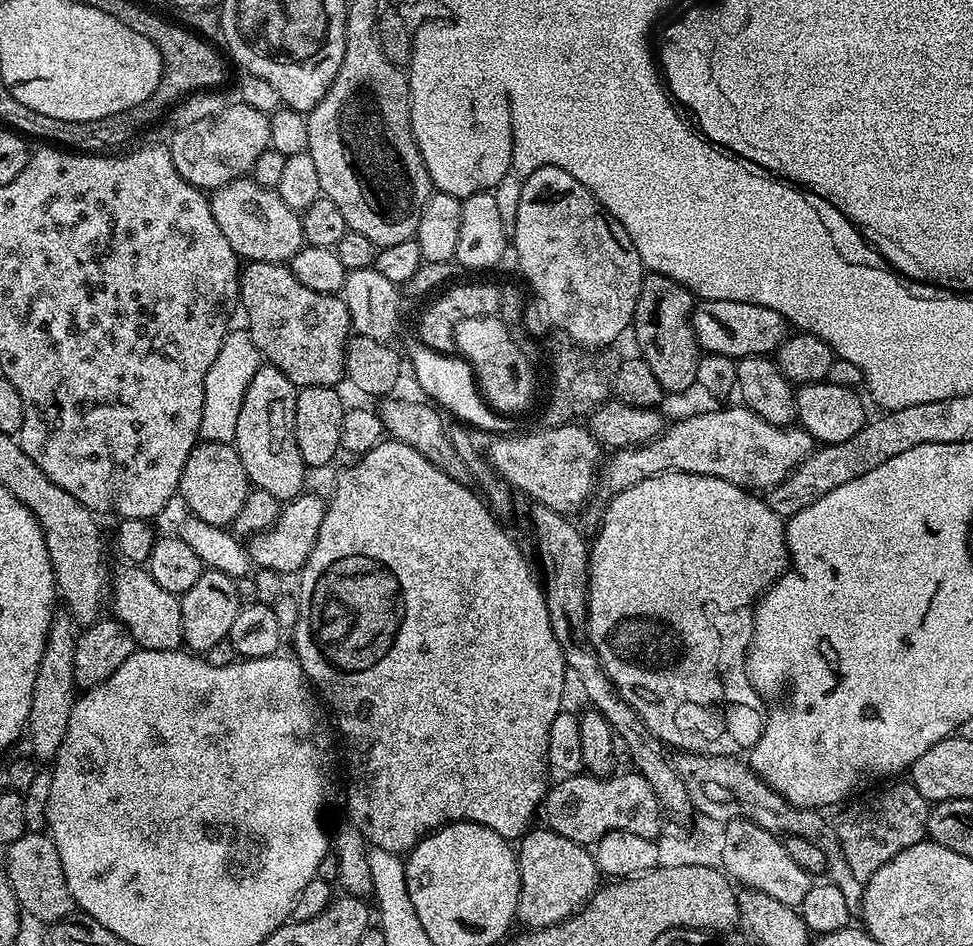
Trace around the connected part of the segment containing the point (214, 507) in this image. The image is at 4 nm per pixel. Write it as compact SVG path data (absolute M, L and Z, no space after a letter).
M204 440L190 450L190 458L186 458L186 466L182 470L178 496L184 499L193 517L218 528L231 525L238 510L242 510L242 502L246 502L249 491L246 466L242 466L242 458L231 443L219 444L216 440Z

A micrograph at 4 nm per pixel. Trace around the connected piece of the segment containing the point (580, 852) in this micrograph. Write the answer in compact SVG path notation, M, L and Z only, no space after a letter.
M547 826L539 827L520 837L516 852L520 871L516 920L524 923L523 927L528 930L560 924L567 916L573 916L592 897L602 880L593 853L585 845L559 836Z

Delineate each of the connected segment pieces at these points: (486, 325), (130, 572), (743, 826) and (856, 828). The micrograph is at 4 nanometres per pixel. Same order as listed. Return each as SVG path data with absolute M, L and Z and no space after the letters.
M499 315L466 318L455 327L455 351L468 363L485 403L501 414L520 412L532 400L532 364Z
M140 566L125 567L125 572L115 573L114 599L111 615L124 624L140 650L166 650L175 652L184 644L184 619L180 609L180 596L162 590L147 570Z
M729 820L723 828L724 841L718 844L720 863L723 871L737 885L793 906L798 906L802 898L806 898L806 890L810 890L814 883L813 873L807 872L801 864L794 862L794 858L790 858L781 837L762 830L762 826L749 820Z
M900 782L889 783L892 785L885 792L869 800L857 799L852 802L857 804L849 803L843 809L845 812L841 814L840 821L835 821L836 837L842 846L842 854L859 880L866 882L879 868L886 866L894 854L920 843L928 835L930 802L918 794L912 783L896 783Z

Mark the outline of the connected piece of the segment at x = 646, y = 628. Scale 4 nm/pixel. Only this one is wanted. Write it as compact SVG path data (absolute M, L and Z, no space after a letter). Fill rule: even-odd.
M663 472L615 493L609 499L612 501L604 512L604 521L601 522L596 537L591 537L588 549L588 637L598 654L600 665L606 670L613 686L619 690L620 696L669 749L692 752L692 736L684 736L684 724L676 724L676 704L680 704L680 700L672 700L672 692L676 692L676 676L680 676L680 668L676 668L676 644L684 644L684 640L676 640L676 636L668 632L668 616L676 616L676 612L696 612L696 608L700 608L704 600L716 600L716 604L724 604L724 608L732 608L732 604L744 604L744 600L748 600L753 593L764 587L776 572L790 567L788 543L784 533L785 521L774 510L770 510L767 499L760 497L759 500L756 496L759 495L722 478L689 472Z

